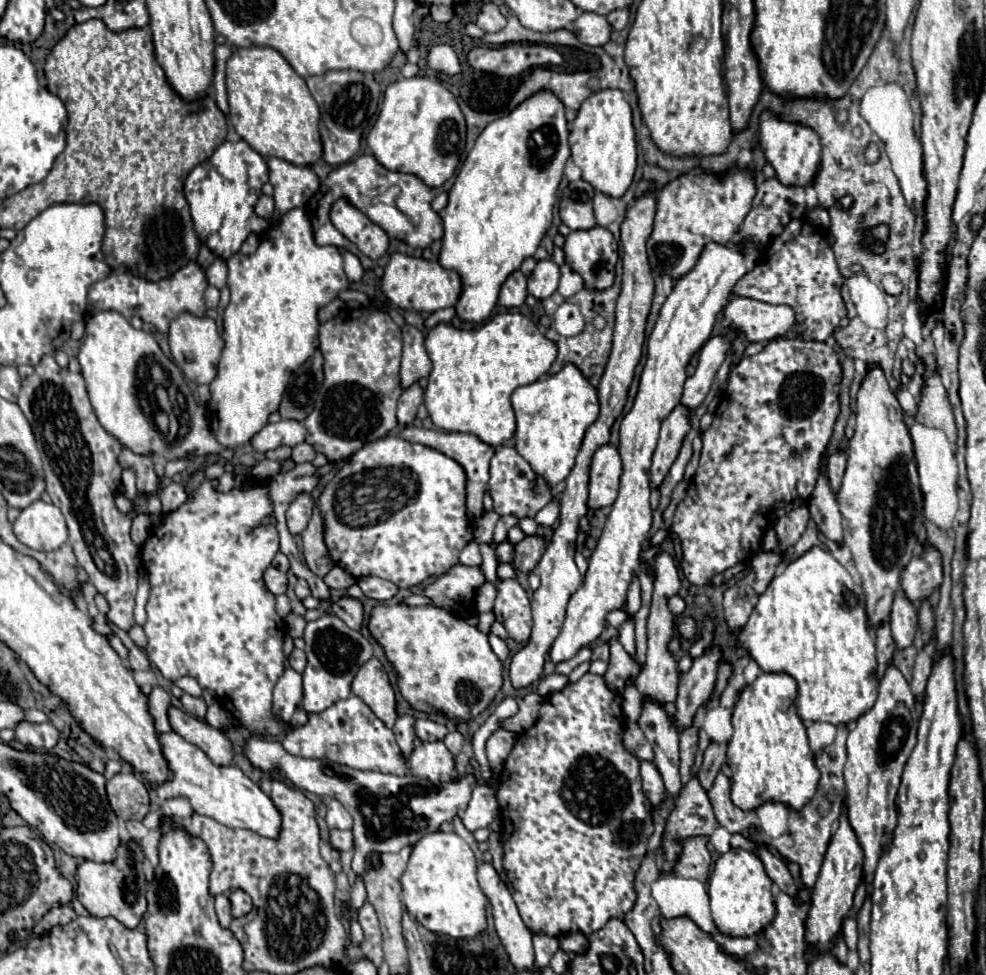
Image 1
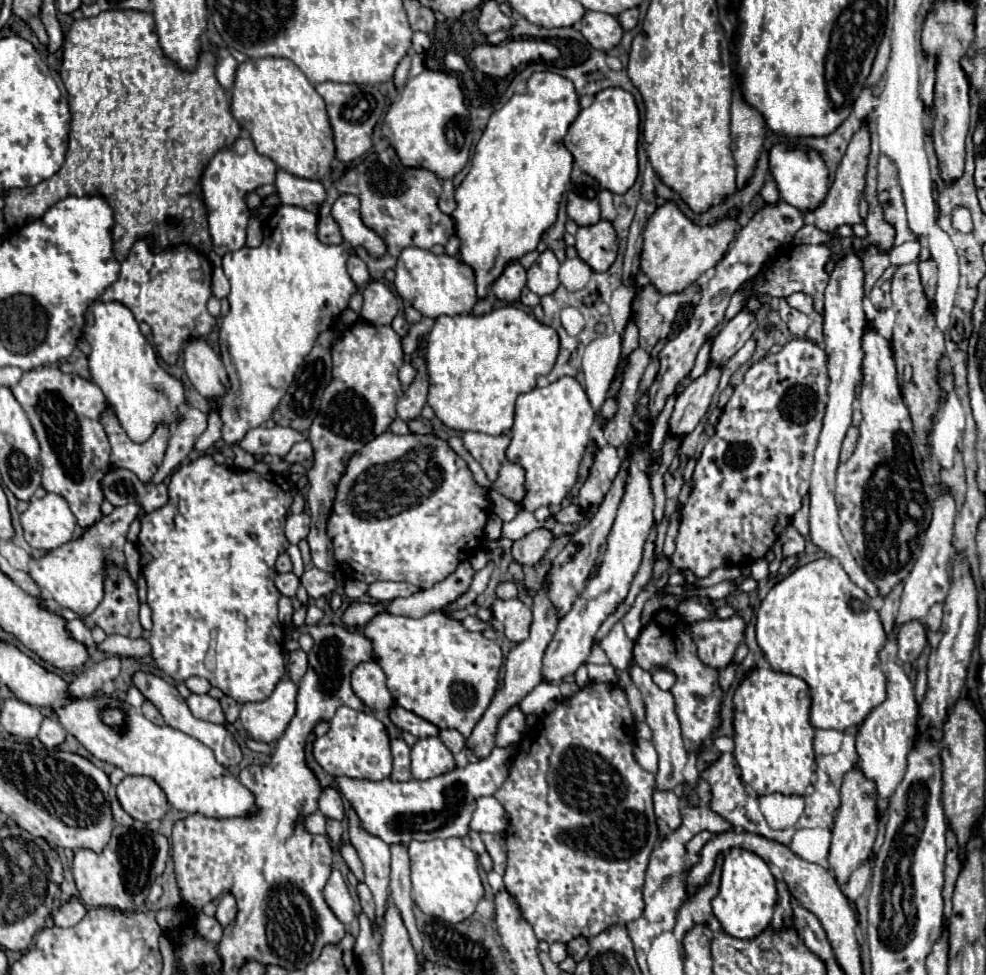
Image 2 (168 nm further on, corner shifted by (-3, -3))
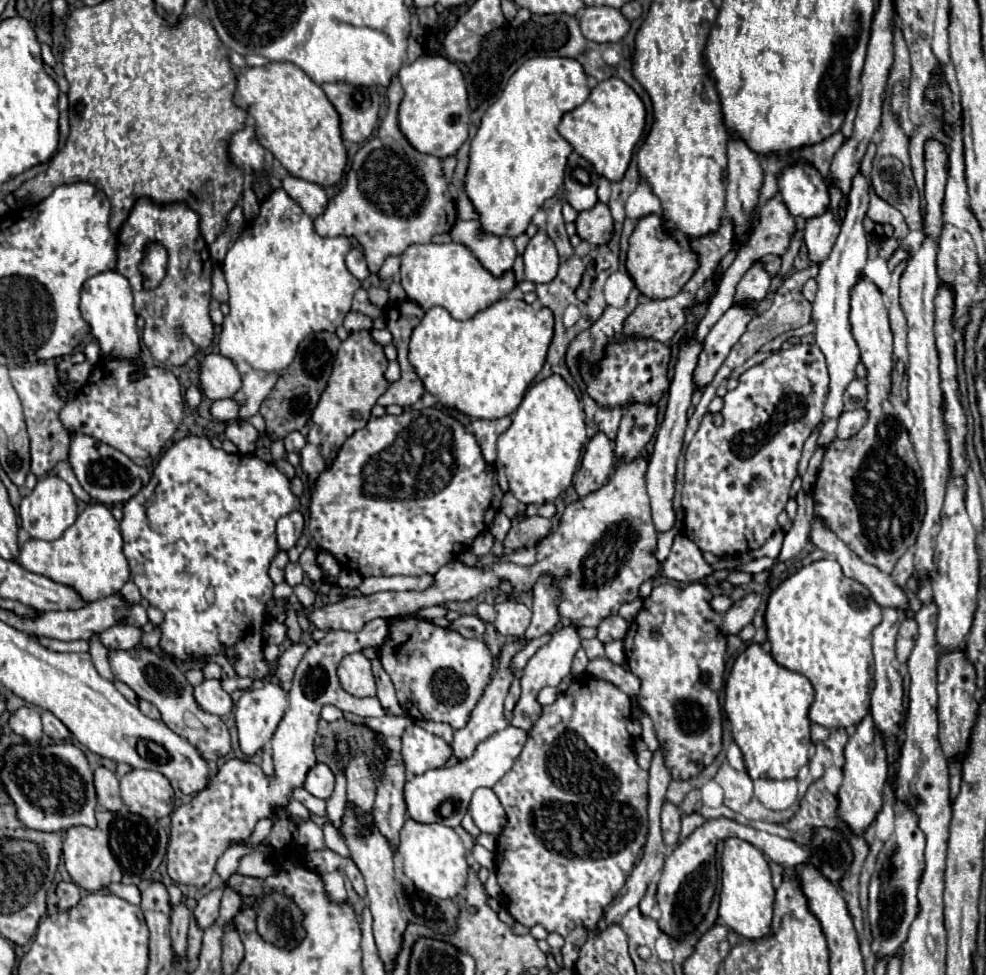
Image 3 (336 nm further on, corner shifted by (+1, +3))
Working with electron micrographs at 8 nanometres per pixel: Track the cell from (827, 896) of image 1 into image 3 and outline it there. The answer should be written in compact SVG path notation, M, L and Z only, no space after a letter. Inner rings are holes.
M868 713L860 725L856 725L854 735L846 745L846 763L844 763L844 781L838 791L838 815L846 821L856 833L864 833L868 825L874 821L876 813L882 807L882 791L888 779L888 761L886 761L886 745L884 737L876 733L876 725L872 715Z

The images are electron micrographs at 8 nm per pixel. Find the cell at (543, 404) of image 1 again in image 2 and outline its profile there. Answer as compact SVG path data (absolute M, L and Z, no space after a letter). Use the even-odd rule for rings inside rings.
M572 377L558 379L544 389L536 387L516 399L512 441L506 457L526 469L526 497L522 503L526 511L536 511L542 505L560 505L574 487L594 419L596 413L586 391Z

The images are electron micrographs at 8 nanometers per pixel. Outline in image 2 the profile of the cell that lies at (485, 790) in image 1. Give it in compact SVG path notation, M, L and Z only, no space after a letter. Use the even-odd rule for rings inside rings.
M480 797L476 799L476 811L470 821L470 829L478 833L504 833L508 827L506 811L496 801L496 797Z

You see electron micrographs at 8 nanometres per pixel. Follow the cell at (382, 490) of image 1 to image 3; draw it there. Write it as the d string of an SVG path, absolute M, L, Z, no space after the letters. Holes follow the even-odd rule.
M438 407L420 409L420 411L404 409L402 415L372 417L364 429L358 429L356 433L352 433L352 437L348 437L348 441L340 447L340 453L336 455L334 463L328 469L324 469L324 473L320 473L320 477L316 479L316 485L312 489L308 531L312 533L312 537L318 543L318 547L322 547L324 551L328 551L328 553L332 553L336 557L336 561L340 563L340 567L354 569L362 577L394 577L394 575L426 575L426 573L432 573L434 575L442 565L446 565L448 561L452 561L458 555L462 555L464 551L468 551L470 545L472 545L472 541L480 533L484 533L484 531L490 529L492 519L498 513L502 495L504 493L498 489L496 467L494 465L488 465L484 461L482 449L478 447L474 435L468 433L466 427L458 419L454 419L452 415L444 413ZM414 445L418 445L418 449L424 453L424 457L422 457L420 463L416 463L414 457L412 457L412 447Z

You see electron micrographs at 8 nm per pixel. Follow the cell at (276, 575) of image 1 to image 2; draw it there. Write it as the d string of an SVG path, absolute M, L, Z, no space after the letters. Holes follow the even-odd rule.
M282 573L282 575L276 577L274 583L276 583L278 591L282 595L286 595L286 597L294 597L296 595L296 589L300 585L300 581L298 581L298 577L294 573Z

